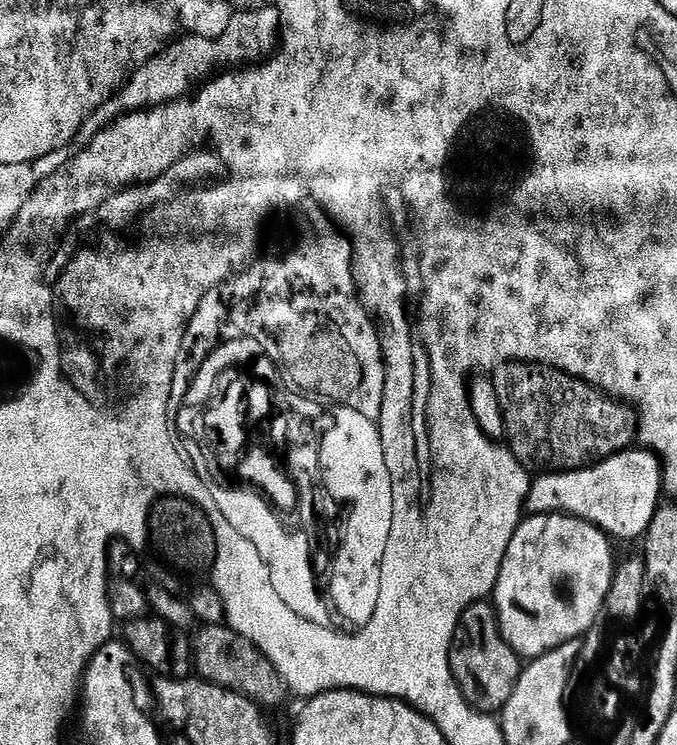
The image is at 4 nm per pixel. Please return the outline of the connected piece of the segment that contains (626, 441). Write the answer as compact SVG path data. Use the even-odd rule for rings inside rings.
M523 362L498 365L491 373L490 379L498 394L498 402L502 406L507 447L529 474L589 468L601 460L633 447L638 434L637 413L629 405L609 398L585 380L577 380L575 376L559 372L557 368L547 368L545 364Z

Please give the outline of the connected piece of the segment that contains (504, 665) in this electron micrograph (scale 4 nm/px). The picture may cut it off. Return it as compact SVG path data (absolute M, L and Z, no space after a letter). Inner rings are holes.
M488 600L470 605L462 614L452 635L448 661L462 698L471 708L489 714L499 713L504 707L522 671L521 657L505 642L504 635L500 633L495 607Z

